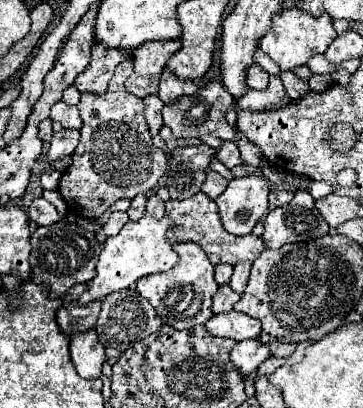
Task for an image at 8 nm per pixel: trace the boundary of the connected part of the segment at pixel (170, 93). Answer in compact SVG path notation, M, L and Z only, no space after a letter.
M163 69L161 83L159 83L159 99L163 103L175 103L183 95L193 95L197 91L197 85L189 79L177 79L169 69Z

